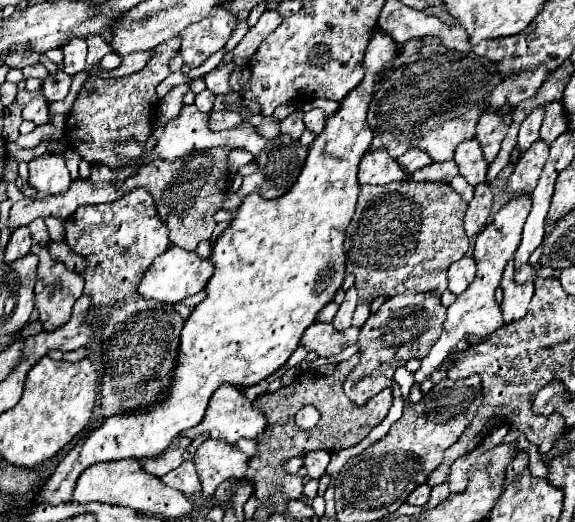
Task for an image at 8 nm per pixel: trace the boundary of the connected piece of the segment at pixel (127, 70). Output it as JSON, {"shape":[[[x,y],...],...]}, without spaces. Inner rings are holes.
{"shape":[[[152,50],[148,52],[134,52],[134,54],[126,54],[126,56],[120,56],[122,58],[122,64],[114,70],[104,70],[100,64],[94,64],[90,70],[84,70],[86,76],[100,76],[100,78],[118,78],[118,76],[128,76],[132,72],[138,72],[146,66],[146,62],[150,60],[152,56]]]}

